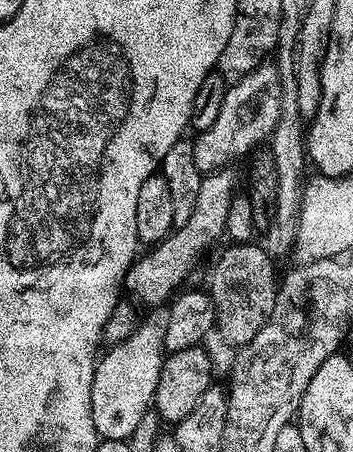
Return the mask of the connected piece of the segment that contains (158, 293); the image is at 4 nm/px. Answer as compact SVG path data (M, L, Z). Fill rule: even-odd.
M225 168L205 173L200 179L198 200L194 200L194 212L184 226L173 229L167 238L155 243L148 255L132 263L128 275L124 278L123 289L132 294L137 294L145 307L157 306L167 303L179 289L178 284L187 276L192 264L199 258L200 253L211 242L225 237L224 225L226 212L229 211L234 193L237 191L235 169Z

